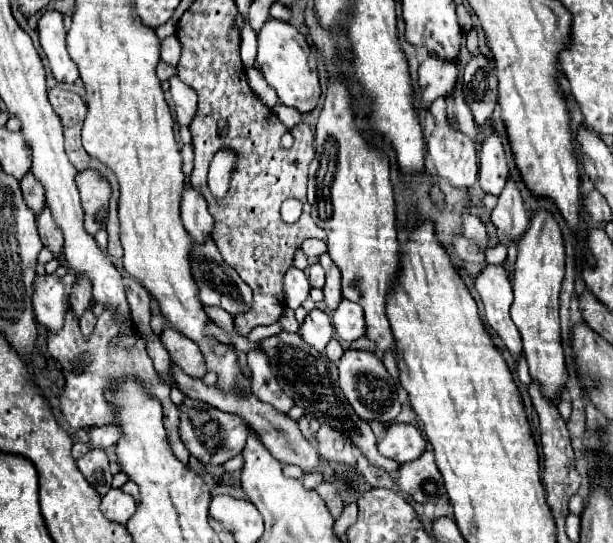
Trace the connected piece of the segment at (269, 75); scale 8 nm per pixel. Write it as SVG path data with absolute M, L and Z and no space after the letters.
M271 18L265 22L261 32L257 34L257 44L259 44L259 50L257 50L259 68L265 80L277 90L279 102L299 110L301 114L313 112L319 104L321 88L319 88L319 76L317 76L317 60L307 38L295 26Z

